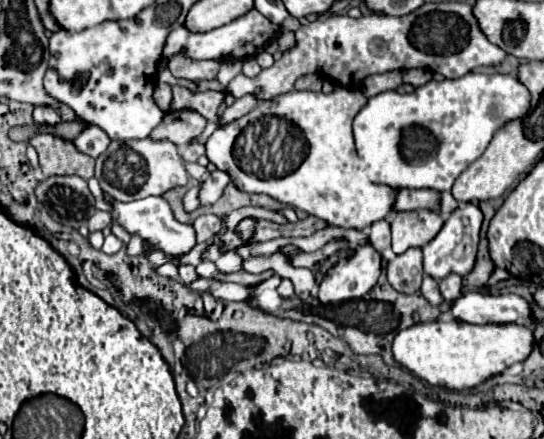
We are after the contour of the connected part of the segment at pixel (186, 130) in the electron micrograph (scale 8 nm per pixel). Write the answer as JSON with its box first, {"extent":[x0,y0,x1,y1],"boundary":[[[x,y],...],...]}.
{"extent":[150,110,206,146],"boundary":[[[172,110],[166,112],[162,122],[154,128],[150,134],[152,138],[160,140],[166,138],[174,142],[176,146],[188,144],[192,138],[196,138],[206,128],[206,118],[194,110]]]}

